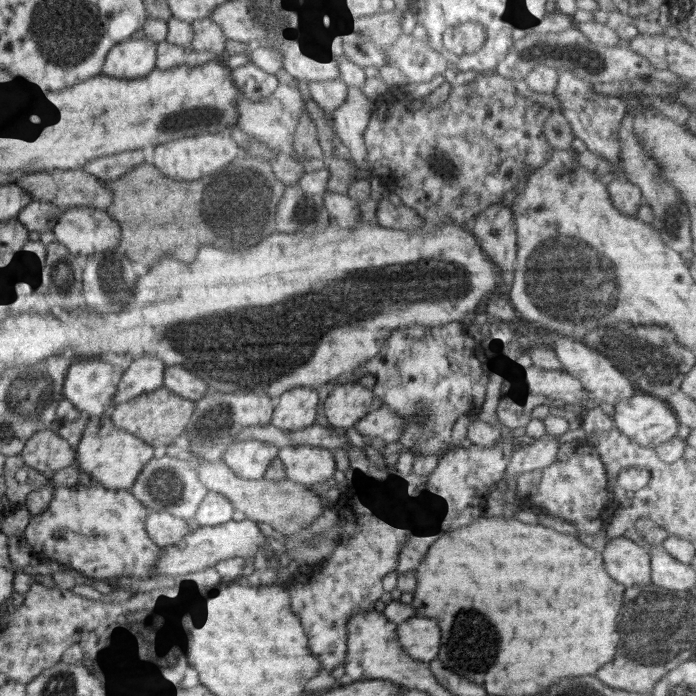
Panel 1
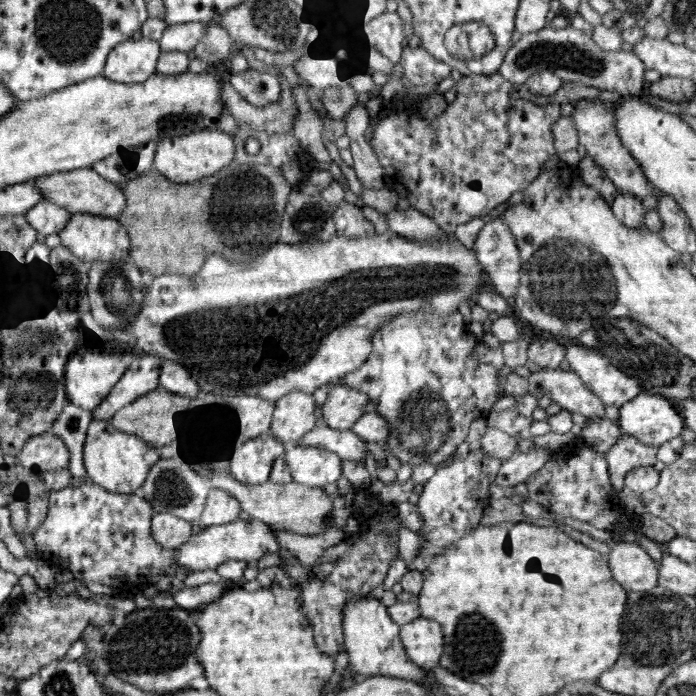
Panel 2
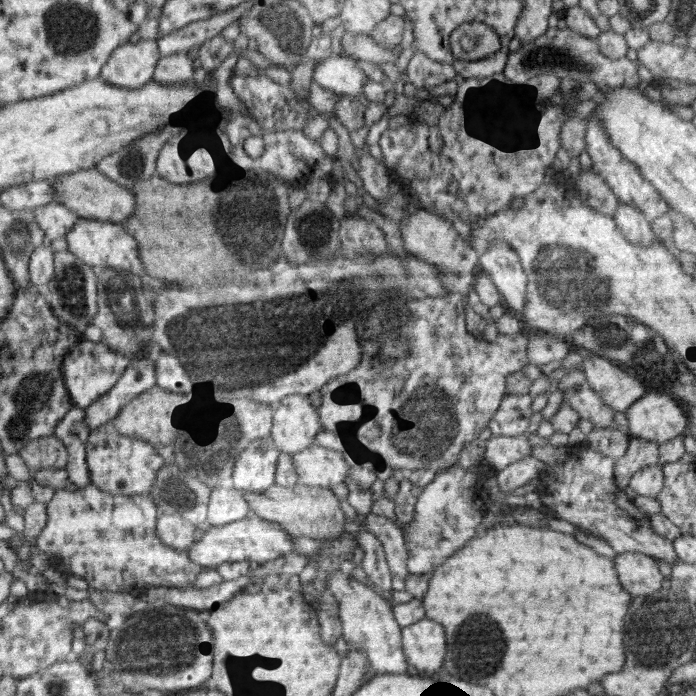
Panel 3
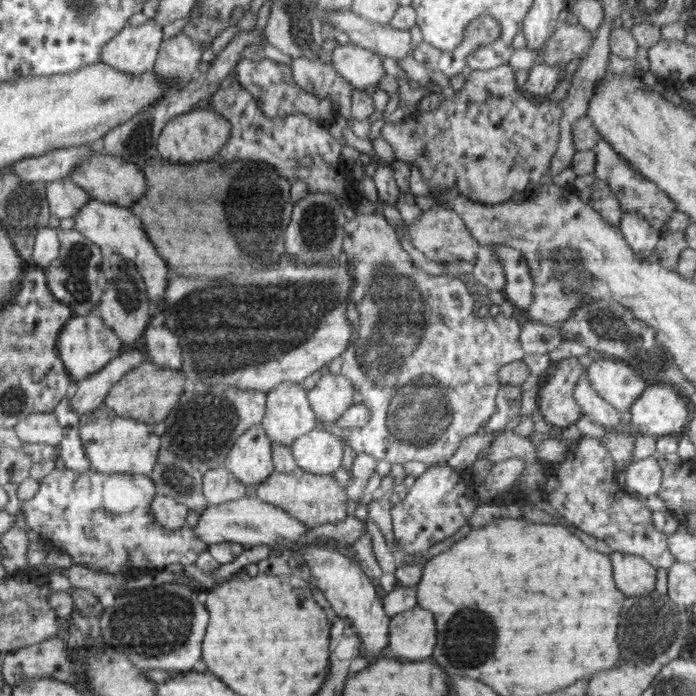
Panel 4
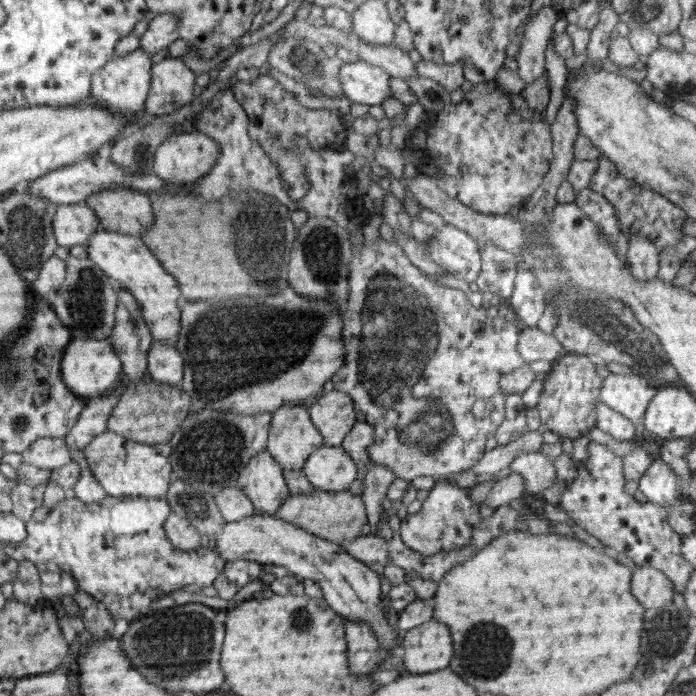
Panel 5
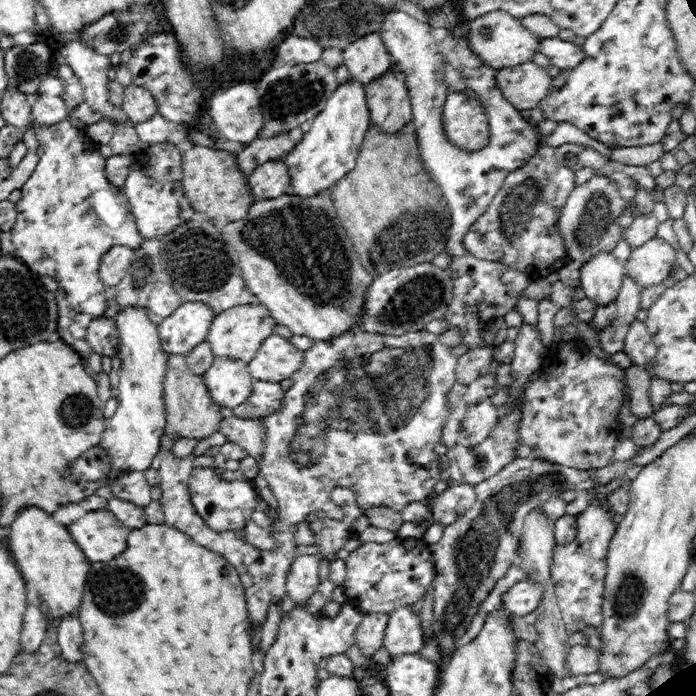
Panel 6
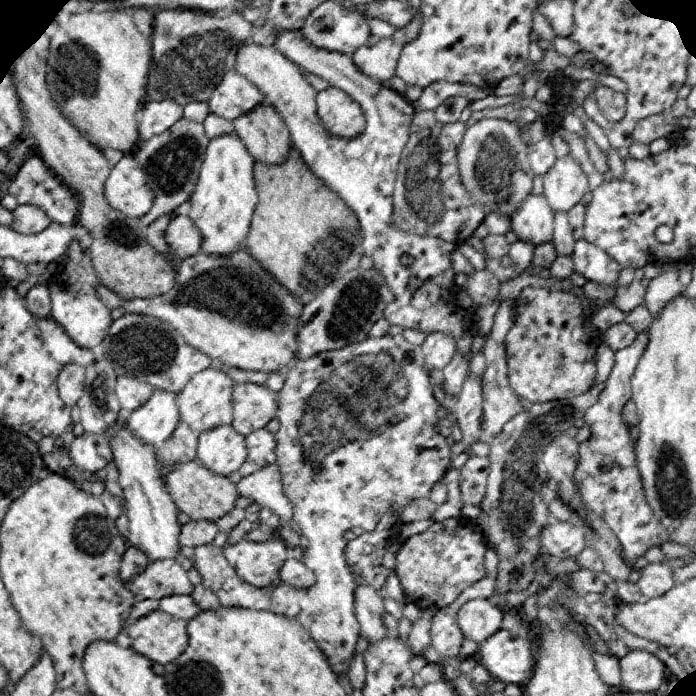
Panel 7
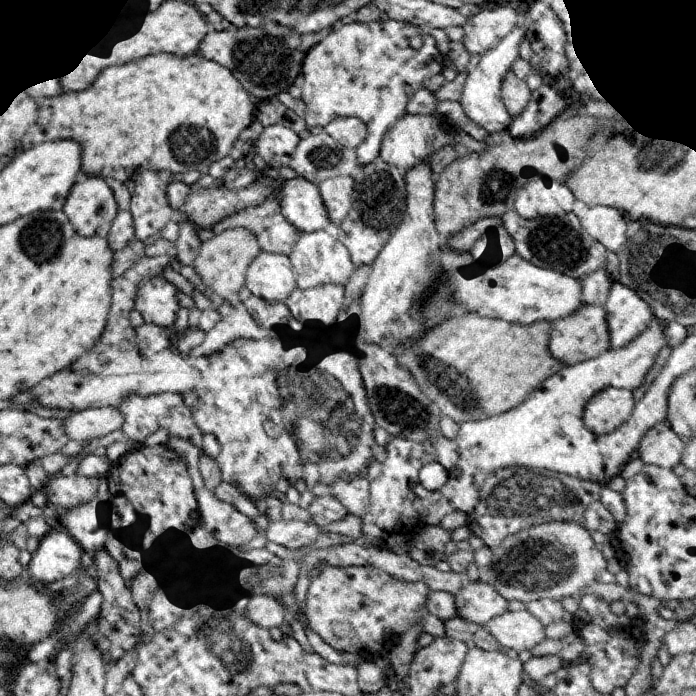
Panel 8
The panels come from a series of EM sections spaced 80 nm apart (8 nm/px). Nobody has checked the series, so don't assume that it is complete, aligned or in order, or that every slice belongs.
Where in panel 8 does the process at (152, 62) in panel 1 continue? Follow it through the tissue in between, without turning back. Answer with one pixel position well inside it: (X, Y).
(689, 401)

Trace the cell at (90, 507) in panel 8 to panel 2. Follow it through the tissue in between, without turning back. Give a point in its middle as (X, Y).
(615, 389)

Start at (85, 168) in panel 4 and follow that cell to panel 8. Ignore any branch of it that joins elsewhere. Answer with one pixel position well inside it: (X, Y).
(582, 335)

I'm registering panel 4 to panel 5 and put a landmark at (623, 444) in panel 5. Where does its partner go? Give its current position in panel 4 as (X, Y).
(616, 438)

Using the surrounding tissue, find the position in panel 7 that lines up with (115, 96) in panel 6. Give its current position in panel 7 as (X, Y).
(7, 223)

